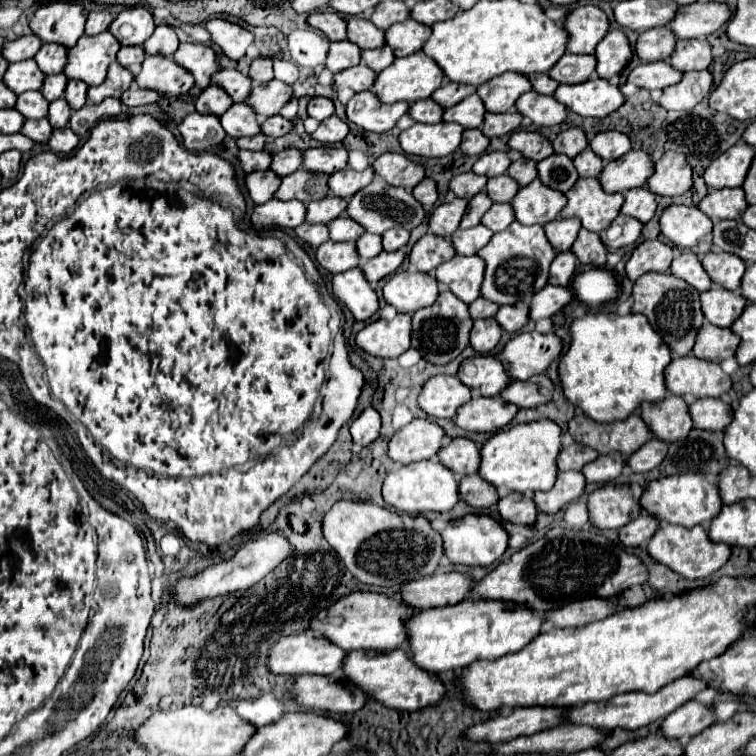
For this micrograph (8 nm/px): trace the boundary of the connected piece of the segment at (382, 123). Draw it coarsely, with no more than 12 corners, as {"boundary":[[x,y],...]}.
{"boundary":[[371,91],[349,99],[345,113],[357,127],[385,133],[409,105],[381,105]]}

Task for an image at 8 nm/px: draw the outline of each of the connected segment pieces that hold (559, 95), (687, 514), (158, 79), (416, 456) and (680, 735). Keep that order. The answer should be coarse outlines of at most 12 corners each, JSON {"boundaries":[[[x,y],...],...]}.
{"boundaries":[[[599,77],[559,85],[553,97],[581,117],[599,119],[625,101]],[[703,473],[647,483],[641,509],[659,523],[705,525],[721,509]],[[145,57],[135,83],[161,97],[193,85],[171,57]],[[413,419],[391,437],[389,457],[401,465],[431,459],[445,433]],[[687,701],[665,717],[665,739],[689,739],[713,725],[711,707]]]}

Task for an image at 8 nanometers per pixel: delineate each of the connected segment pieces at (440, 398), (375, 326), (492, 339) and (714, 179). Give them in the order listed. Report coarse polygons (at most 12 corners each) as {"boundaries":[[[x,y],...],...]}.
{"boundaries":[[[451,375],[429,377],[417,405],[429,417],[453,419],[471,391]],[[411,315],[377,319],[355,335],[361,351],[383,359],[411,345]],[[477,319],[471,329],[471,347],[491,353],[501,339],[495,319]],[[735,143],[705,169],[709,189],[745,181],[755,149]]]}

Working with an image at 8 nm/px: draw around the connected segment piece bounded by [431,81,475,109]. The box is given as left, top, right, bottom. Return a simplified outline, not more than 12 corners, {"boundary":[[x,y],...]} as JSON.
{"boundary":[[445,81],[433,101],[443,109],[473,95],[473,85],[449,85]]}

